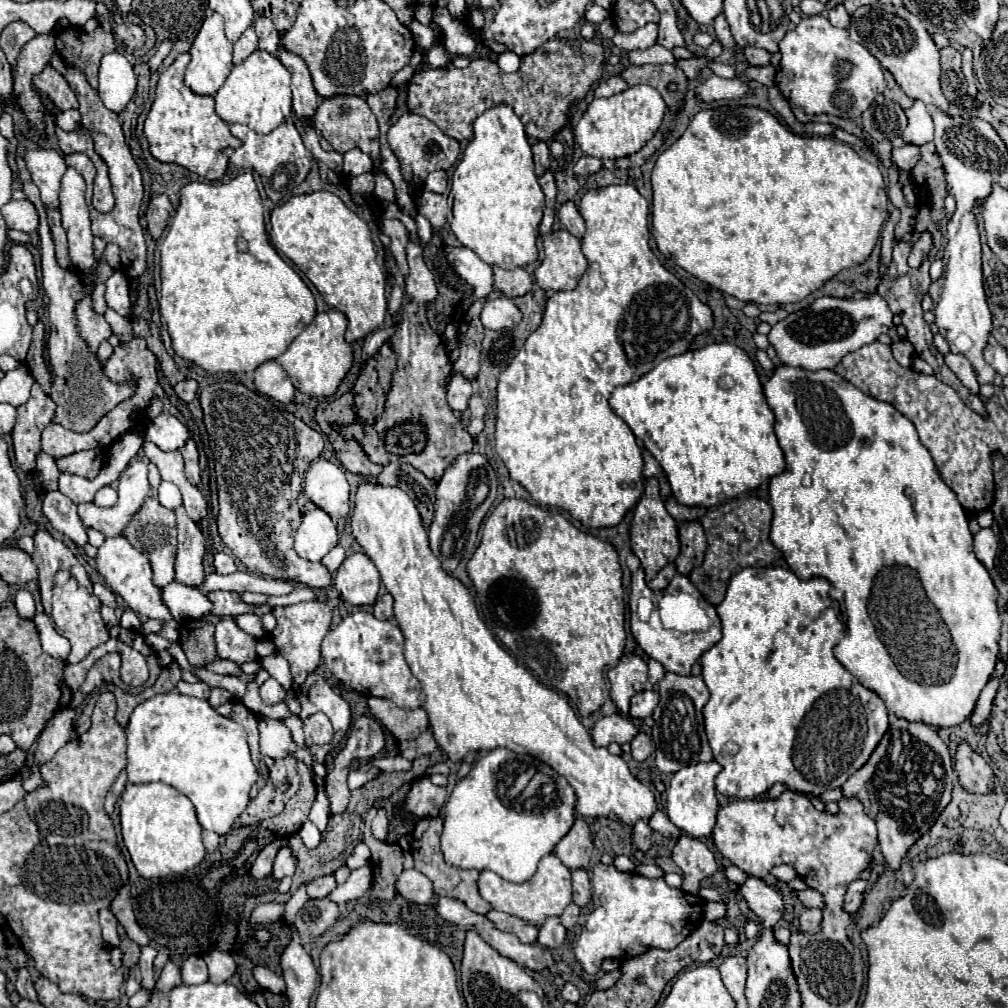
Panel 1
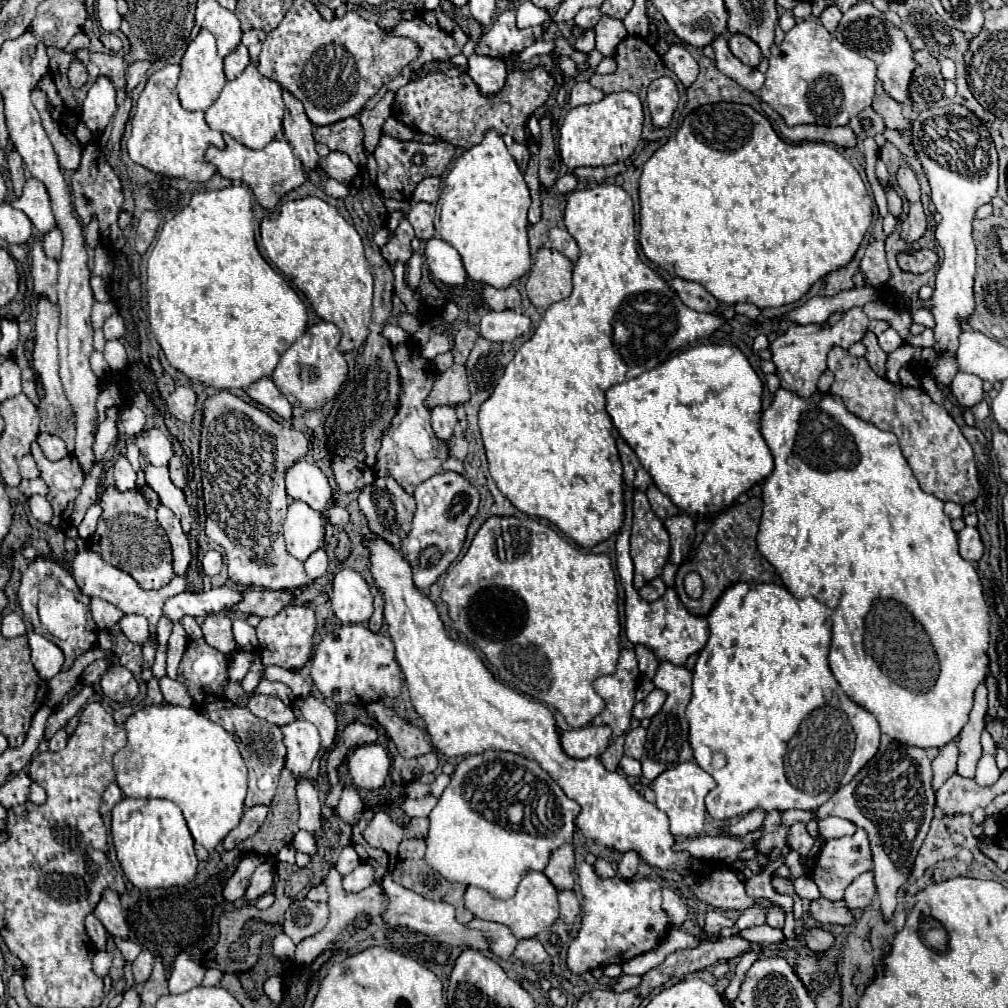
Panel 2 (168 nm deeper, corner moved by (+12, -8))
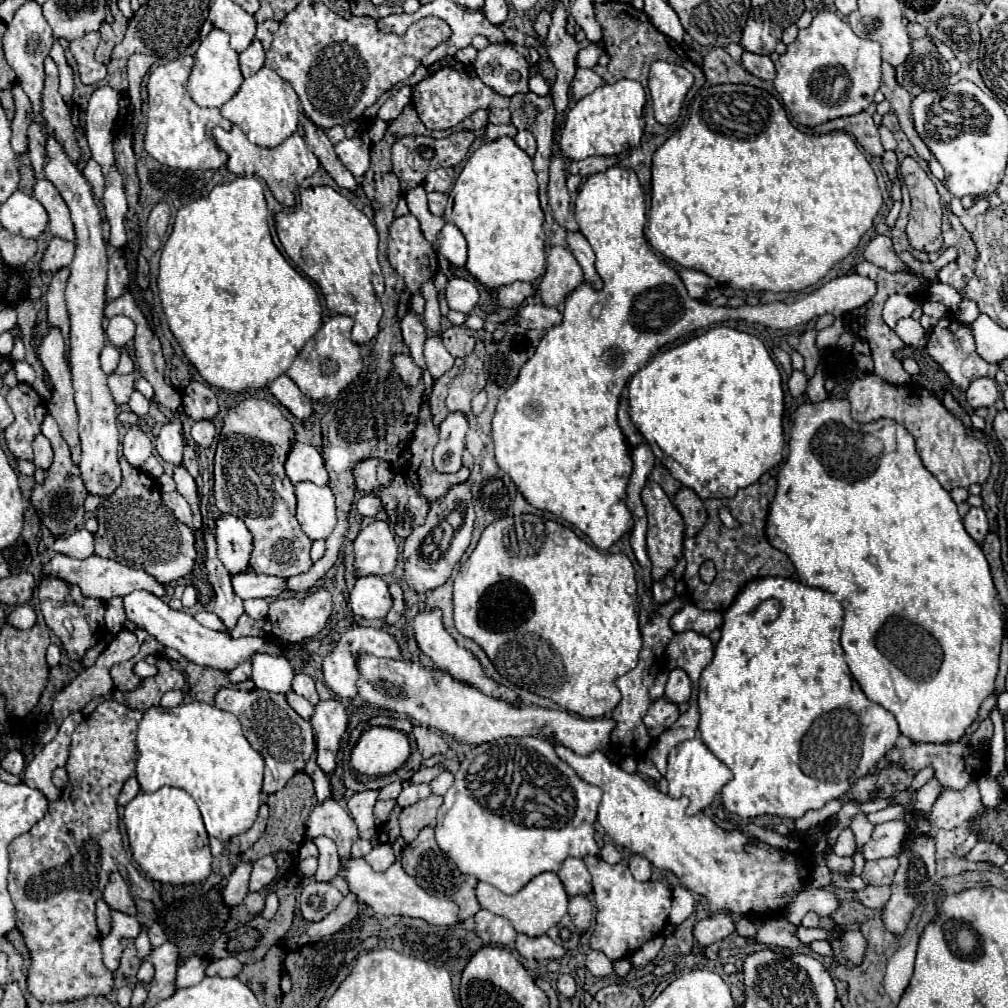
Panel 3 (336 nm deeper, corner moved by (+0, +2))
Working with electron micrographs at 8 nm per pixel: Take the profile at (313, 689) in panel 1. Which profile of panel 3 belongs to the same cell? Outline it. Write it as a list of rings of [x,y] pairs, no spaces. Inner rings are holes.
[[[338,700],[318,702],[310,722],[318,740],[316,762],[324,772],[334,772],[336,752],[340,748],[340,738],[346,732],[346,722],[348,722],[346,710]]]

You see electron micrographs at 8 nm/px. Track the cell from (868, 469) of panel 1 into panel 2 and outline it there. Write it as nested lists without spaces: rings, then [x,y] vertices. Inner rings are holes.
[[[778,388],[774,392],[772,404],[762,412],[760,418],[760,430],[762,436],[774,456],[774,472],[766,478],[762,486],[762,520],[760,520],[760,530],[756,536],[758,550],[760,554],[776,568],[780,574],[784,586],[796,596],[814,596],[816,600],[824,602],[832,612],[832,644],[830,644],[830,654],[828,654],[828,664],[832,674],[836,676],[840,688],[844,694],[860,704],[862,708],[870,710],[878,724],[880,730],[894,740],[900,740],[904,744],[920,746],[920,748],[942,748],[950,740],[954,740],[960,730],[968,722],[968,714],[972,710],[972,694],[974,688],[980,684],[980,680],[986,674],[988,668],[988,654],[990,642],[990,612],[984,600],[982,584],[978,578],[978,572],[974,566],[958,554],[958,540],[956,532],[950,526],[950,518],[944,514],[944,504],[932,496],[922,492],[918,486],[902,450],[898,444],[898,438],[892,432],[876,428],[872,422],[866,422],[858,416],[854,416],[842,398],[836,398],[828,392],[814,392],[810,398],[802,398],[786,388]]]

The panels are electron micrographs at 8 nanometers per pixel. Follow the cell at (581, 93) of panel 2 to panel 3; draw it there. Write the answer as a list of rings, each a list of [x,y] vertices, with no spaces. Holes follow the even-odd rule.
[[[578,68],[574,78],[572,78],[572,84],[570,84],[570,92],[572,92],[572,98],[574,100],[580,100],[588,94],[592,94],[598,86],[602,86],[604,80],[592,72],[592,70],[584,70],[584,68]]]

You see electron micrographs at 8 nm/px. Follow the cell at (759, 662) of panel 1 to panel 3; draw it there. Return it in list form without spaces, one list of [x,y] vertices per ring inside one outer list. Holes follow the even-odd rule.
[[[758,578],[756,582],[748,582],[744,590],[736,596],[736,602],[724,612],[724,624],[722,624],[722,638],[716,644],[712,662],[702,670],[700,686],[698,686],[698,710],[700,710],[700,734],[702,742],[708,746],[708,750],[720,758],[734,774],[730,782],[722,788],[722,804],[730,814],[736,814],[740,818],[754,818],[754,816],[778,816],[788,820],[802,818],[808,810],[820,810],[826,802],[842,798],[860,778],[870,774],[878,760],[894,746],[898,732],[896,718],[882,708],[880,704],[870,702],[864,692],[860,690],[858,682],[852,678],[850,668],[844,660],[844,650],[840,646],[840,630],[842,630],[842,604],[834,598],[832,592],[810,588],[800,584],[798,580],[790,578]]]

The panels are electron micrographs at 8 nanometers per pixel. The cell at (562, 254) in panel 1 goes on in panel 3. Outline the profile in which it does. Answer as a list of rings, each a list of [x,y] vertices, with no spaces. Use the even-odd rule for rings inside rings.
[[[552,246],[546,264],[548,268],[538,286],[538,294],[544,306],[562,306],[566,296],[582,284],[584,274],[572,252],[564,246]]]

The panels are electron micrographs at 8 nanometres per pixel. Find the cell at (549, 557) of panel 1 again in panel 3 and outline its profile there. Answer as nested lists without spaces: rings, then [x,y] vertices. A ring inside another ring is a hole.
[[[524,514],[520,518],[500,518],[500,522],[492,522],[482,536],[470,558],[460,566],[456,578],[454,578],[454,626],[456,630],[474,640],[490,658],[496,672],[512,682],[518,688],[524,688],[532,694],[544,696],[554,700],[558,706],[566,708],[568,712],[574,712],[582,718],[602,718],[606,712],[614,710],[620,702],[620,690],[616,688],[614,680],[618,676],[624,676],[638,664],[638,652],[642,648],[642,634],[638,628],[638,596],[636,596],[636,574],[634,566],[628,556],[624,554],[610,554],[602,552],[584,540],[580,540],[570,528],[554,522],[544,520],[540,516]]]

